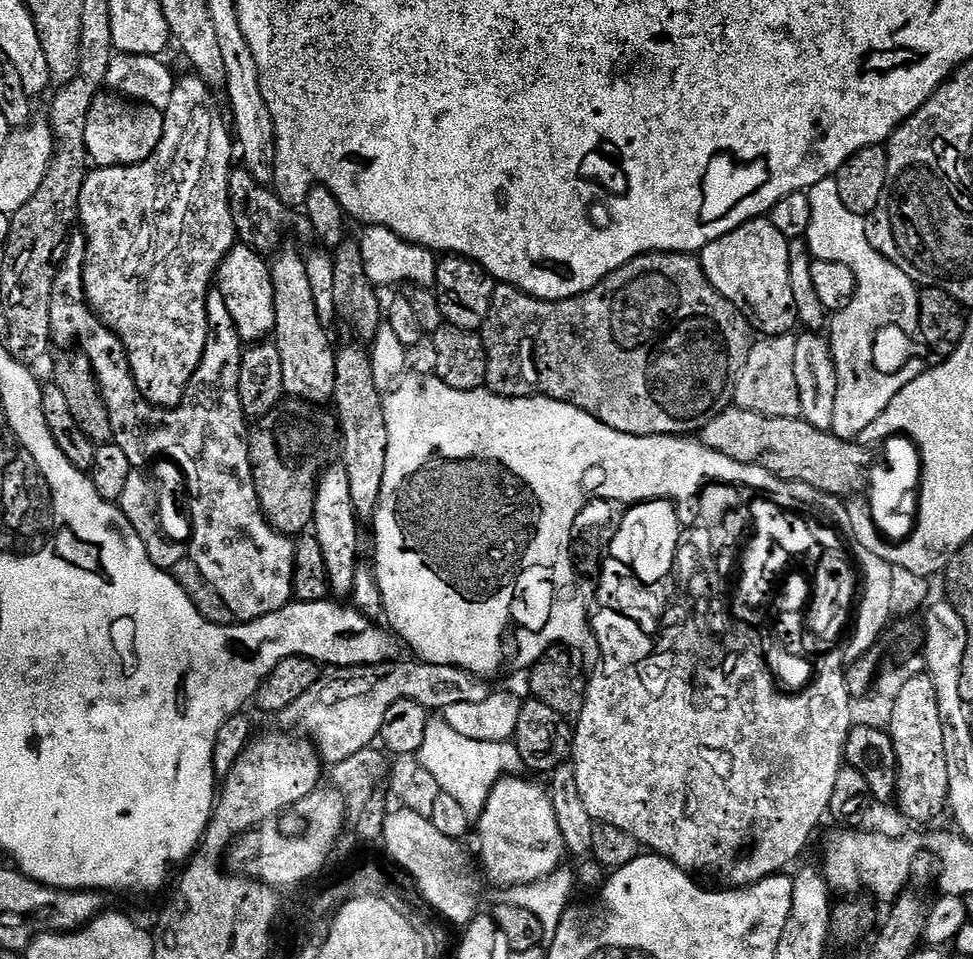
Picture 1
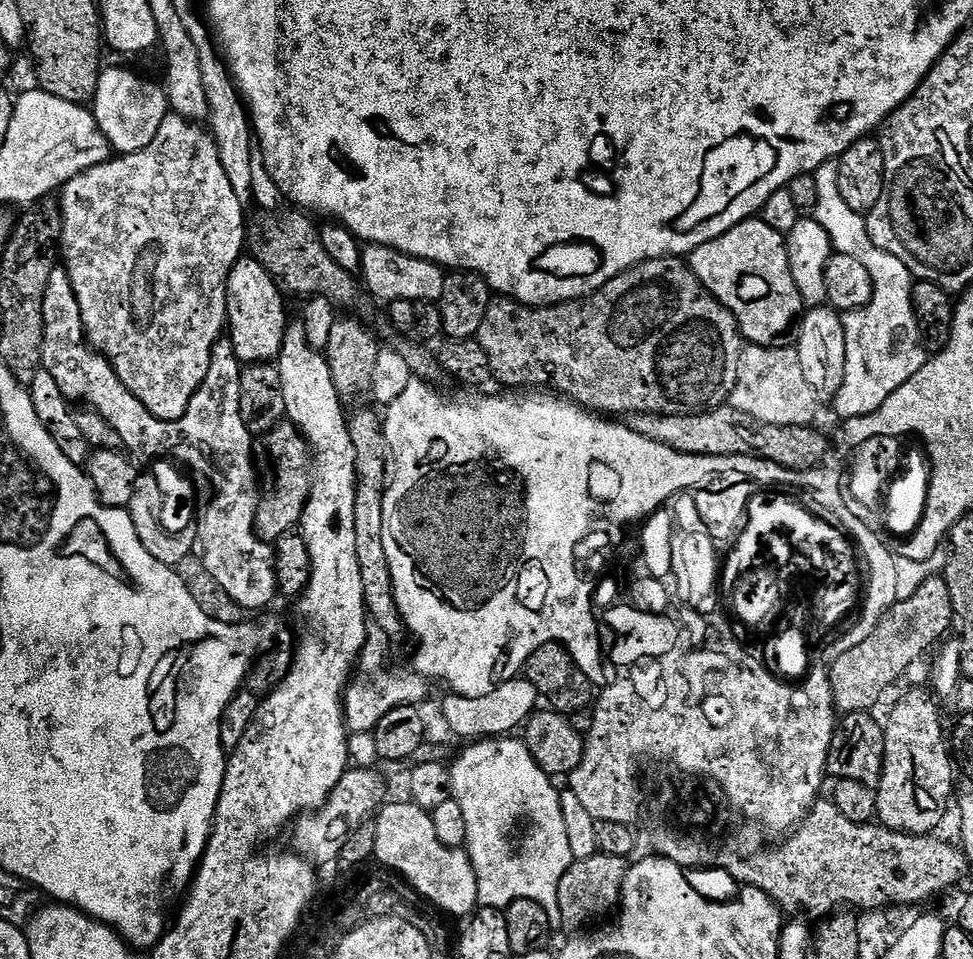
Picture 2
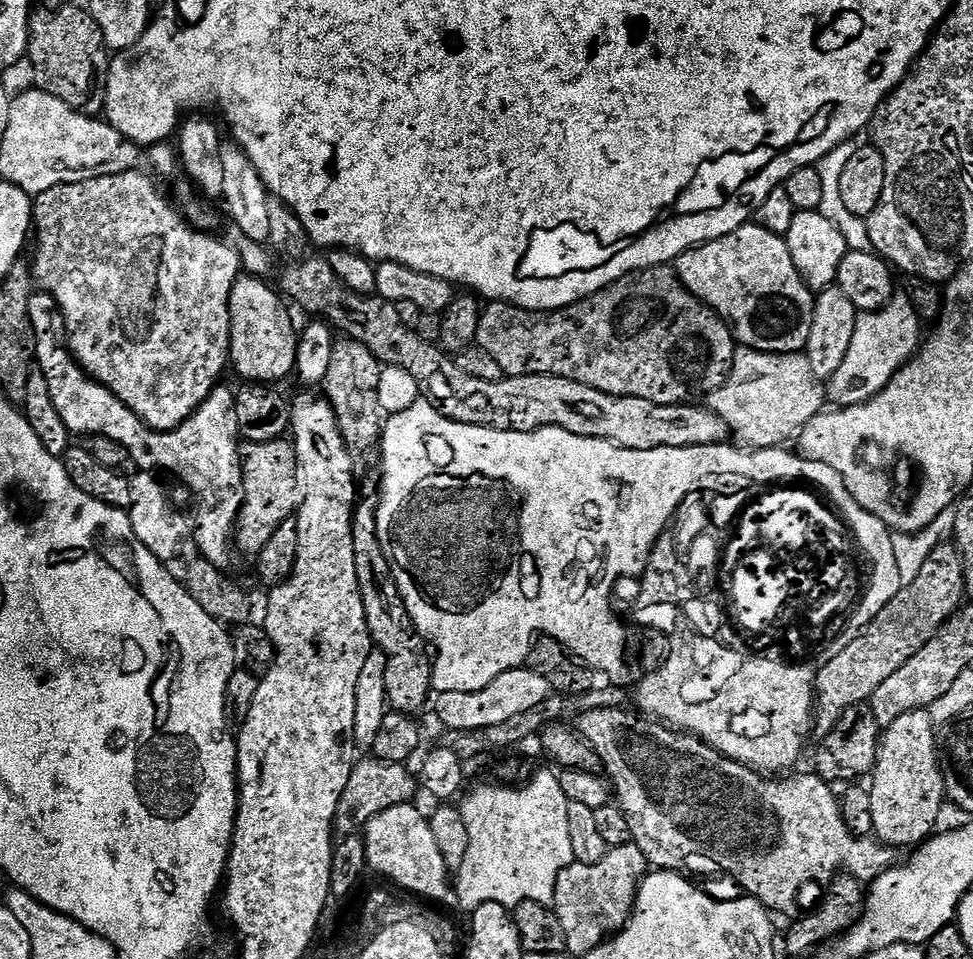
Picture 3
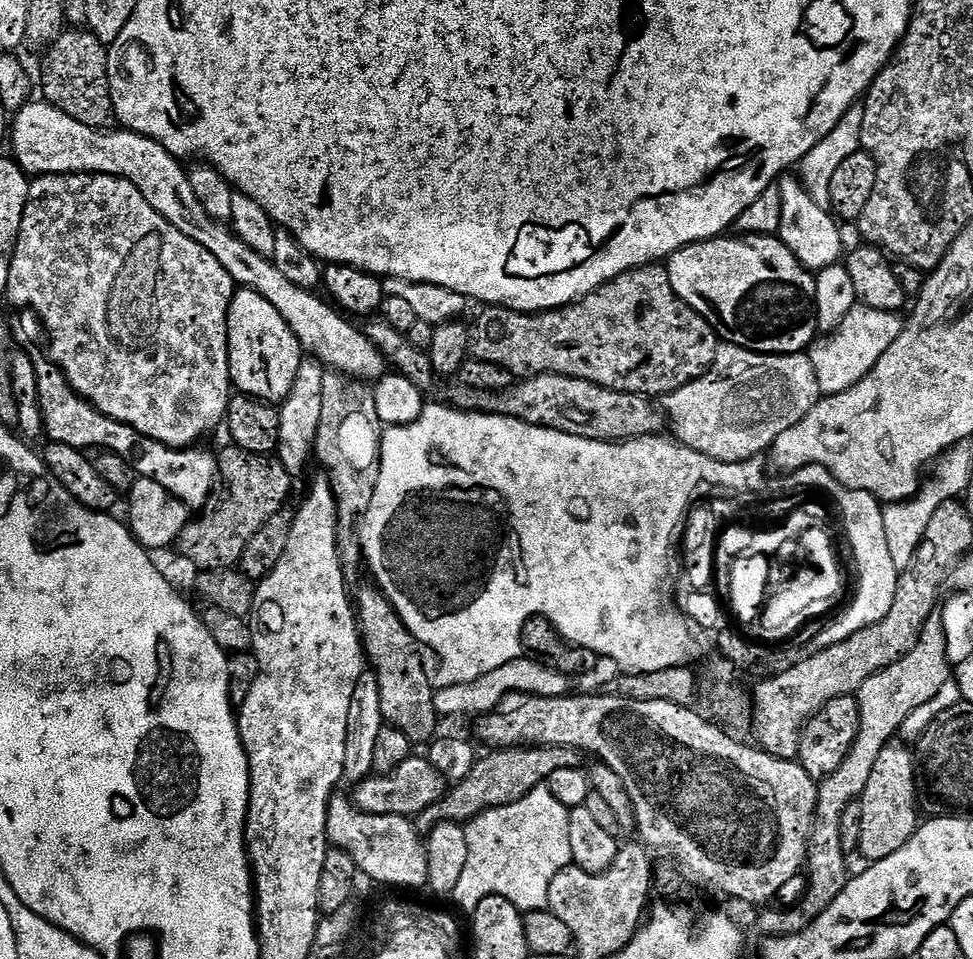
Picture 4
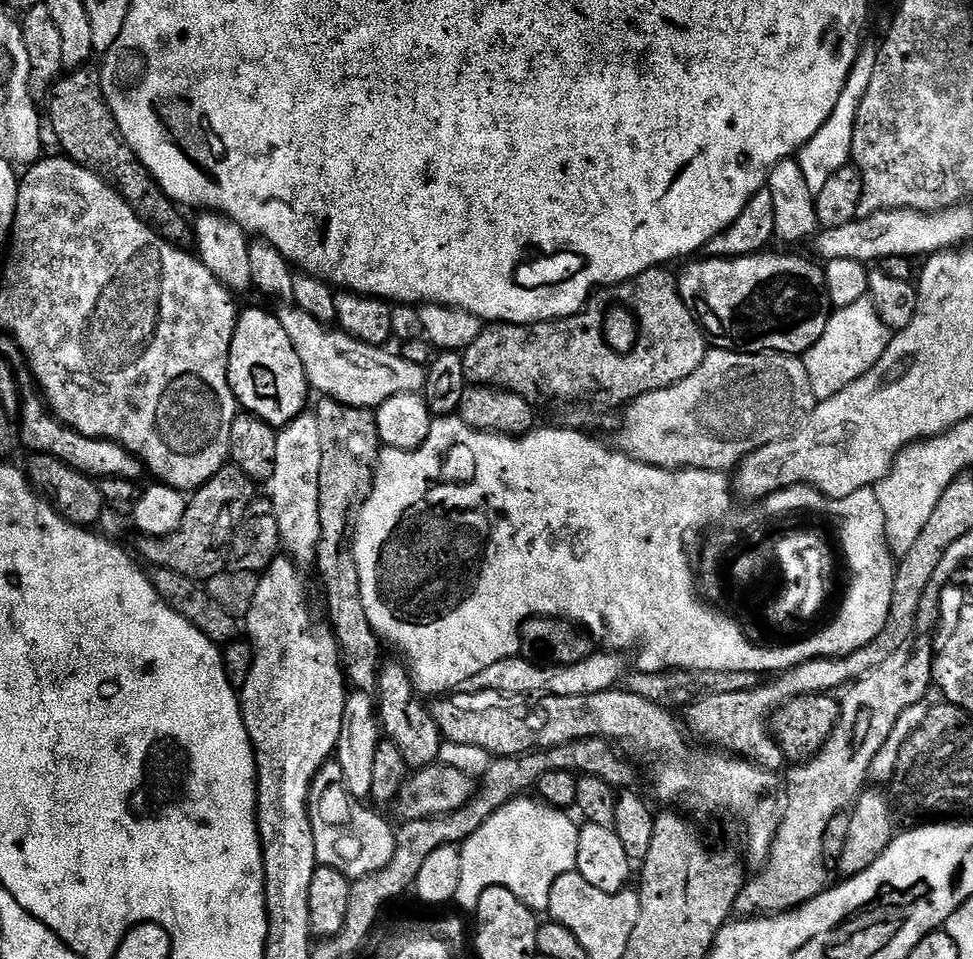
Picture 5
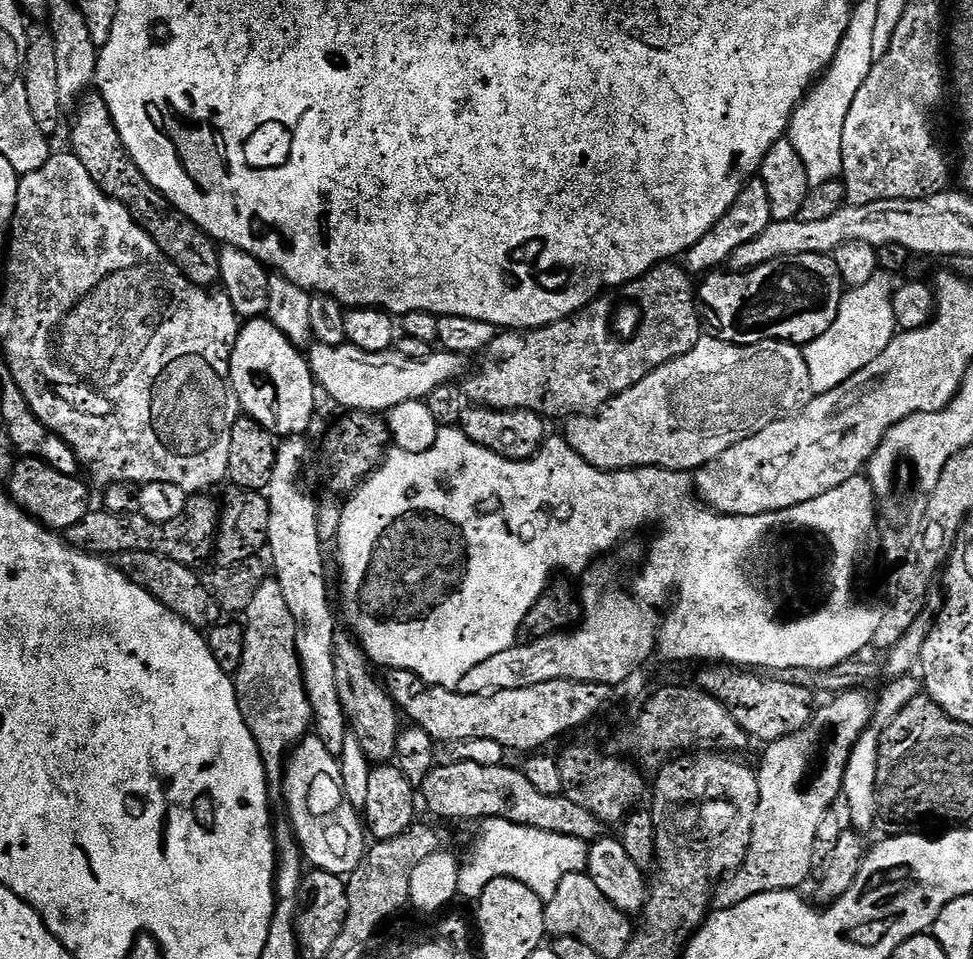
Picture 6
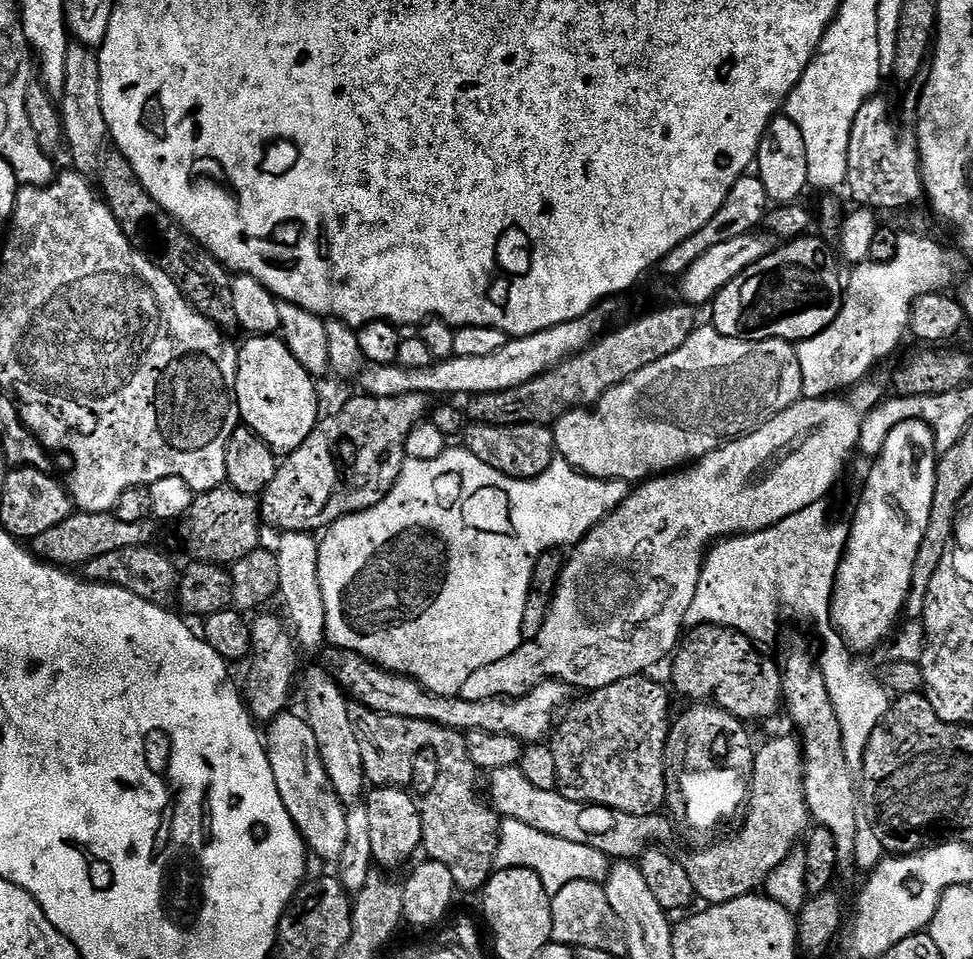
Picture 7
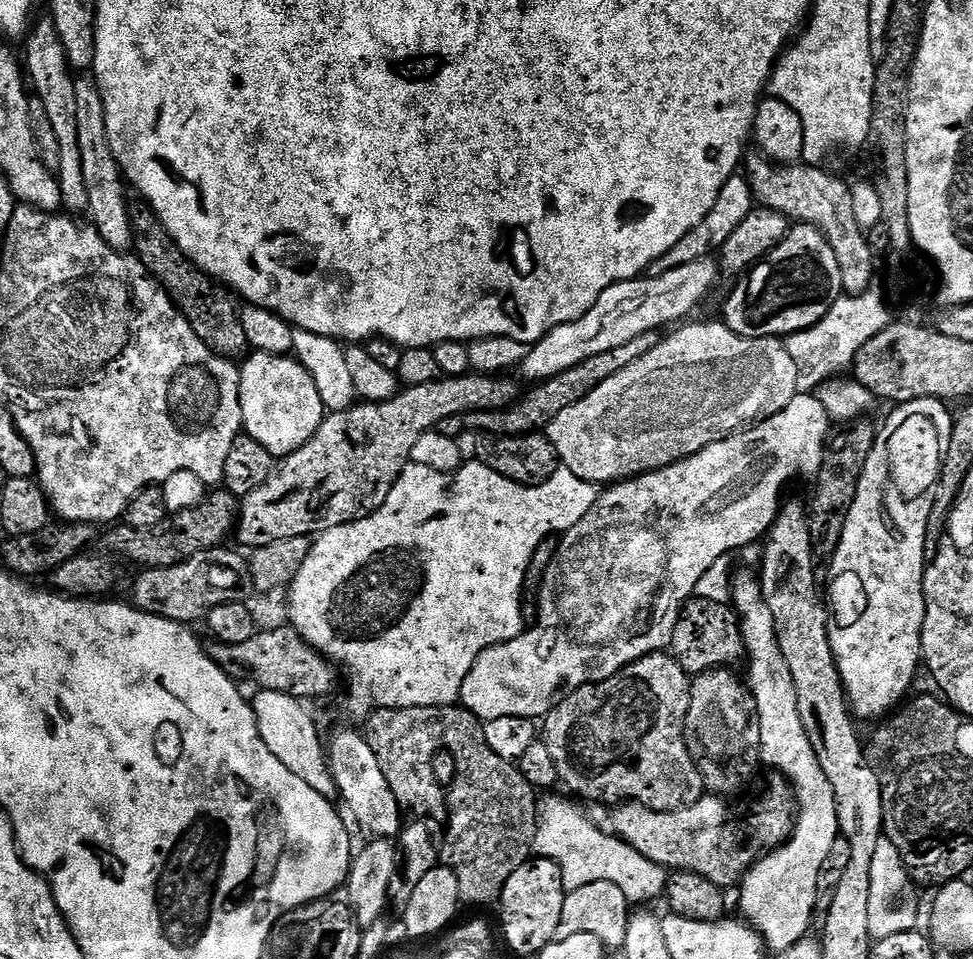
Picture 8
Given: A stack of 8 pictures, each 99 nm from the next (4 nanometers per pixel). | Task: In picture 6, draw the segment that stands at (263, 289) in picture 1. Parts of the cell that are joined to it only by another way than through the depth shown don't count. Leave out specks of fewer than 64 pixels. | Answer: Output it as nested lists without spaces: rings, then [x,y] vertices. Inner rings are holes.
[[[257,318],[249,320],[240,329],[240,335],[237,336],[235,344],[230,348],[230,359],[228,365],[230,366],[230,374],[232,375],[232,385],[236,391],[236,397],[240,403],[243,415],[252,420],[256,420],[266,431],[271,432],[273,437],[287,438],[287,437],[299,437],[304,434],[304,431],[312,424],[312,415],[316,412],[316,392],[318,396],[318,385],[313,377],[312,369],[306,359],[305,353],[299,352],[294,345],[291,344],[292,340],[284,334],[281,328],[276,327],[273,321],[268,318]]]

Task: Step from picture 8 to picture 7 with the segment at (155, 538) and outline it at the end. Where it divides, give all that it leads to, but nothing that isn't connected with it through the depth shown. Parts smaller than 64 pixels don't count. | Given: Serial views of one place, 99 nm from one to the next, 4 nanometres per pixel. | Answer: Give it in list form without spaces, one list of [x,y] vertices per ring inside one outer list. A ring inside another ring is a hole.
[[[221,486],[209,492],[199,493],[178,526],[180,526],[181,538],[190,547],[196,548],[197,554],[200,555],[197,557],[201,561],[233,566],[261,547],[262,504],[257,497],[242,494],[242,490],[234,490],[231,486]]]

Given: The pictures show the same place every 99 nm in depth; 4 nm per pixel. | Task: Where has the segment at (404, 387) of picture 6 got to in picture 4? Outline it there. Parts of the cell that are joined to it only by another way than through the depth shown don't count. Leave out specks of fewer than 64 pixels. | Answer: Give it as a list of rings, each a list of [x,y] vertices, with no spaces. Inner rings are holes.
[[[25,103],[10,124],[11,155],[25,174],[39,178],[77,176],[86,172],[130,181],[146,198],[146,202],[150,202],[150,206],[154,206],[154,210],[158,210],[158,214],[162,214],[162,218],[174,226],[174,230],[182,230],[186,238],[210,250],[210,254],[222,262],[222,270],[230,274],[236,285],[262,294],[262,298],[266,298],[266,302],[270,302],[270,306],[282,314],[305,353],[318,358],[331,371],[354,376],[357,380],[376,382],[385,375],[383,354],[363,331],[348,321],[351,319],[339,307],[333,306],[327,299],[319,300],[315,291],[294,286],[294,282],[290,282],[290,278],[286,278],[286,274],[282,274],[282,270],[278,270],[269,257],[246,246],[246,242],[242,242],[242,238],[227,223],[206,214],[206,206],[198,202],[198,194],[194,194],[194,186],[190,186],[189,169],[183,168],[180,165],[183,163],[171,156],[162,145],[137,132],[91,128],[70,118],[70,114],[50,103],[32,103]]]

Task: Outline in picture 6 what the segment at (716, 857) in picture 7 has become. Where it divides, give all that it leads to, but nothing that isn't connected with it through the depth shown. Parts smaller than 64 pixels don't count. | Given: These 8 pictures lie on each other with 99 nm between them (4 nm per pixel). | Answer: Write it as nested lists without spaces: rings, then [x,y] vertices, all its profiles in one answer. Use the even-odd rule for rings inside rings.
[[[792,735],[764,748],[764,757],[756,772],[760,801],[752,845],[748,847],[744,865],[723,881],[724,892],[715,893],[716,908],[738,906],[738,902],[746,902],[746,898],[754,898],[758,894],[799,889],[799,884],[807,882],[812,864],[817,863],[818,826],[822,826],[824,815],[835,805],[832,803],[842,792],[844,773],[840,771],[840,756],[844,756],[844,740],[840,740],[840,744],[827,745],[828,757],[824,760],[824,769],[812,776],[816,781],[812,792],[800,792],[805,780],[792,780],[792,772],[796,772],[796,748],[800,748],[800,740],[795,740]]]

